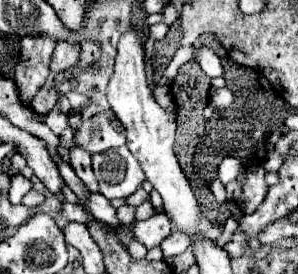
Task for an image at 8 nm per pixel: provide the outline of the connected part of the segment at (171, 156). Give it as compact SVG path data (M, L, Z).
M129 28L121 34L119 46L117 46L117 60L115 60L115 74L107 88L109 106L115 112L117 120L123 124L127 134L127 148L131 154L139 160L147 180L153 184L153 188L161 194L165 212L173 216L175 224L181 232L197 234L197 220L201 216L201 206L181 172L181 166L177 162L177 156L173 152L173 140L175 140L175 118L167 116L163 108L155 102L147 78L145 78L145 64L143 64L143 38Z

